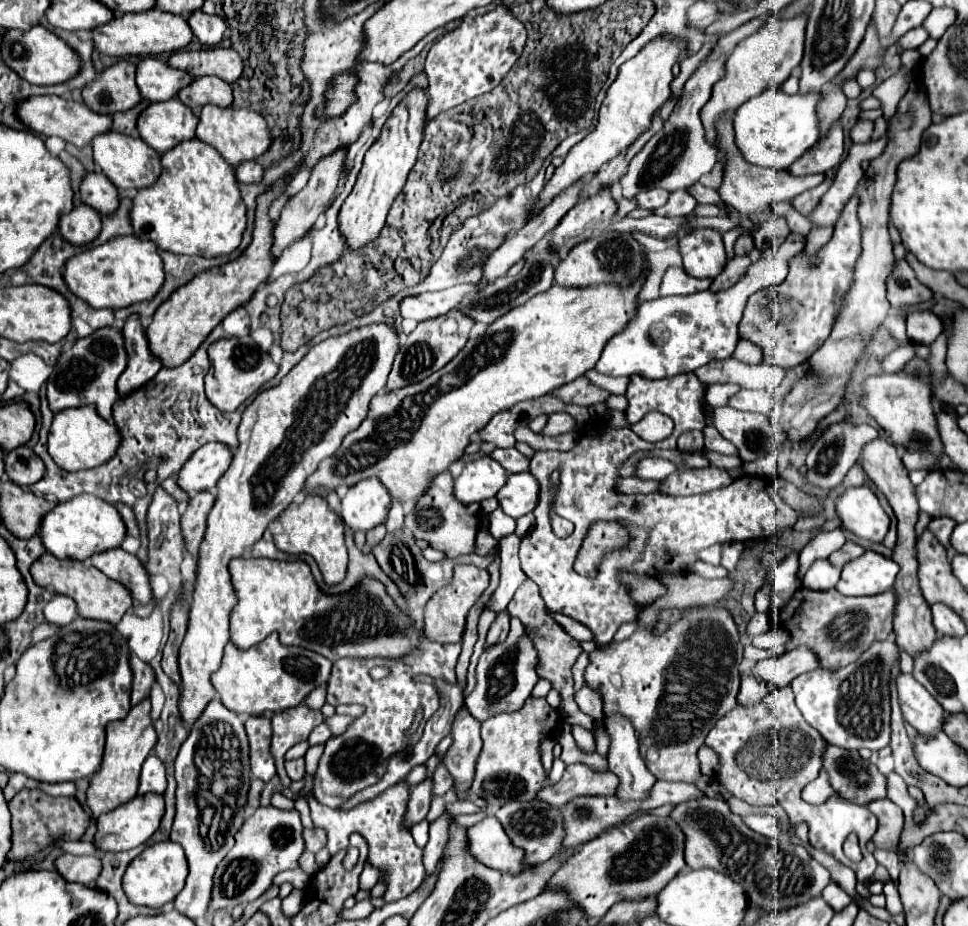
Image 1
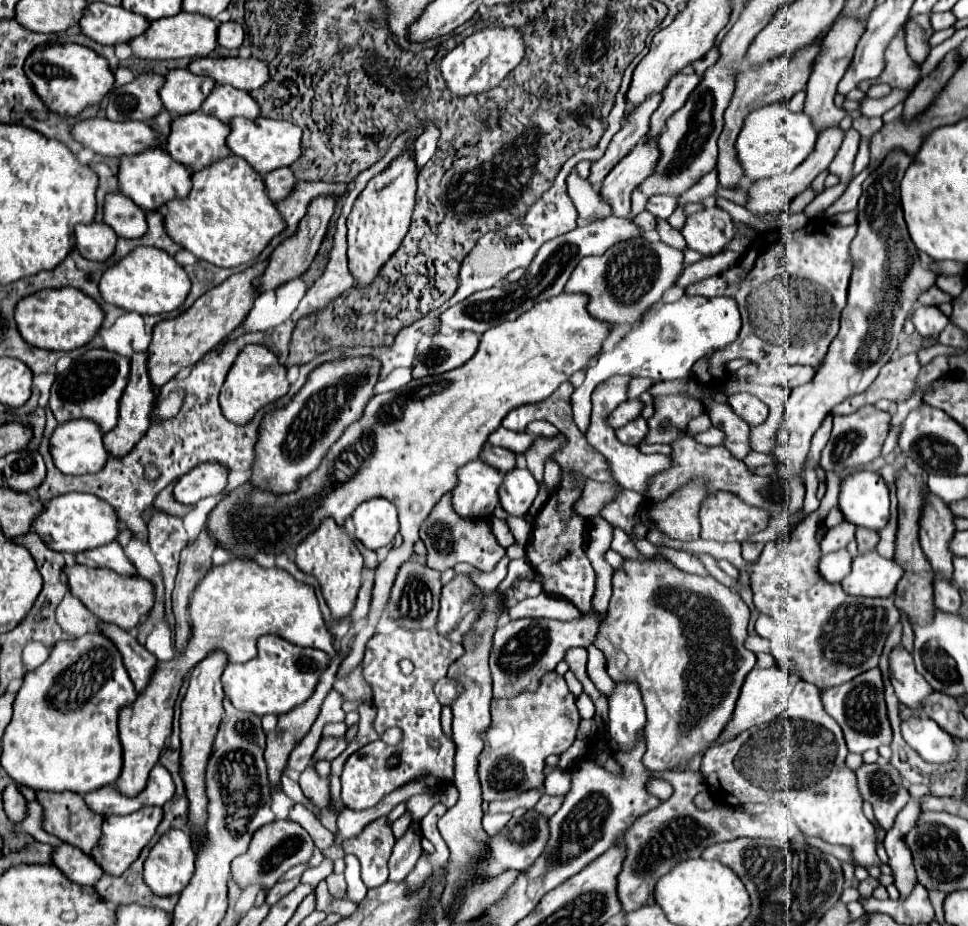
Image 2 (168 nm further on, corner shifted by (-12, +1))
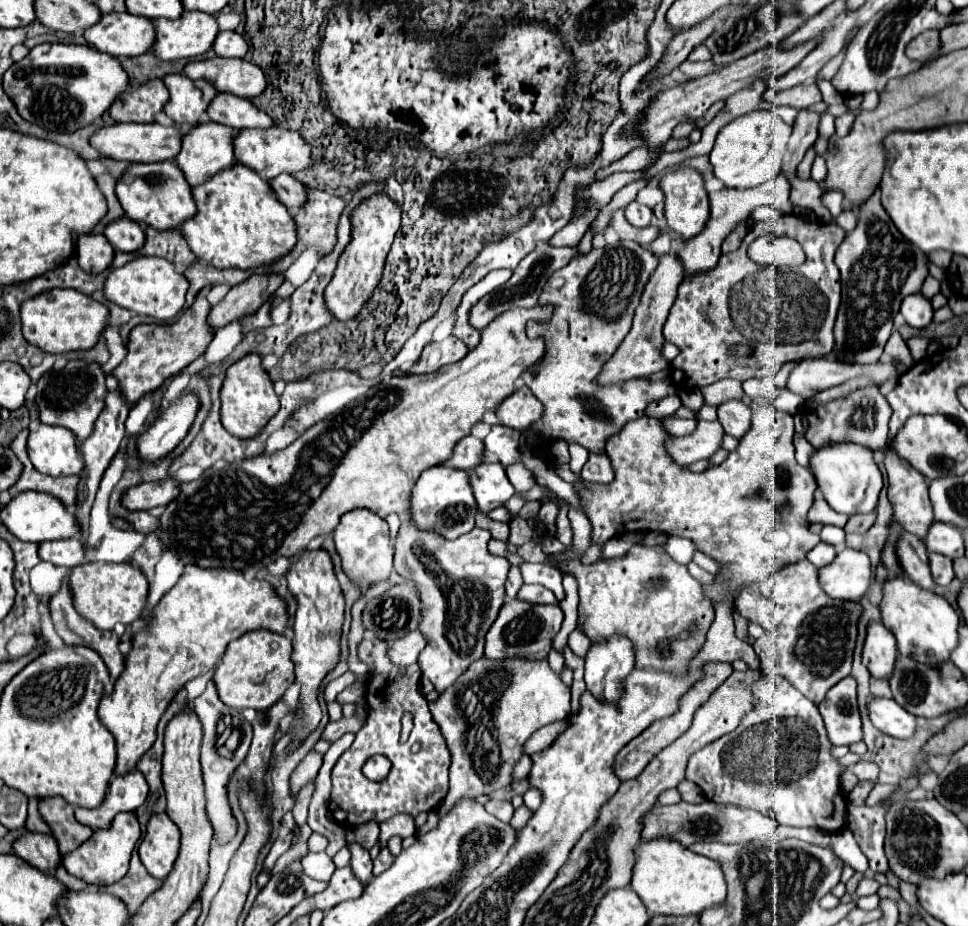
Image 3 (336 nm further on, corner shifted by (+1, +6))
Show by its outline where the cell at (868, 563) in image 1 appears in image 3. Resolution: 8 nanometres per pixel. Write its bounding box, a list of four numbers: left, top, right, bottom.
[819,547,871,601]

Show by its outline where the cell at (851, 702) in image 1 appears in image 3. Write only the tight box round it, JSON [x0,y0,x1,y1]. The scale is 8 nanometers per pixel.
[819,677,861,745]

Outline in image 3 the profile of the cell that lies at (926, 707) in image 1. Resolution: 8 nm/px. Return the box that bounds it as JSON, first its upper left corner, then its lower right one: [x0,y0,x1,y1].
[863,621,899,679]

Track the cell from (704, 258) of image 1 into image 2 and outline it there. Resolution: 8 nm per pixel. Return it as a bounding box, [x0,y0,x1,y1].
[682,206,734,256]

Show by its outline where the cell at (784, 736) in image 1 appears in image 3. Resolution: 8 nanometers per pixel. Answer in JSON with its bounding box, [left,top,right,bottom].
[687,675,847,833]

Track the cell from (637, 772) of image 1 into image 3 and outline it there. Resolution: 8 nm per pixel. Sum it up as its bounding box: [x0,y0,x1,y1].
[585,635,635,701]

